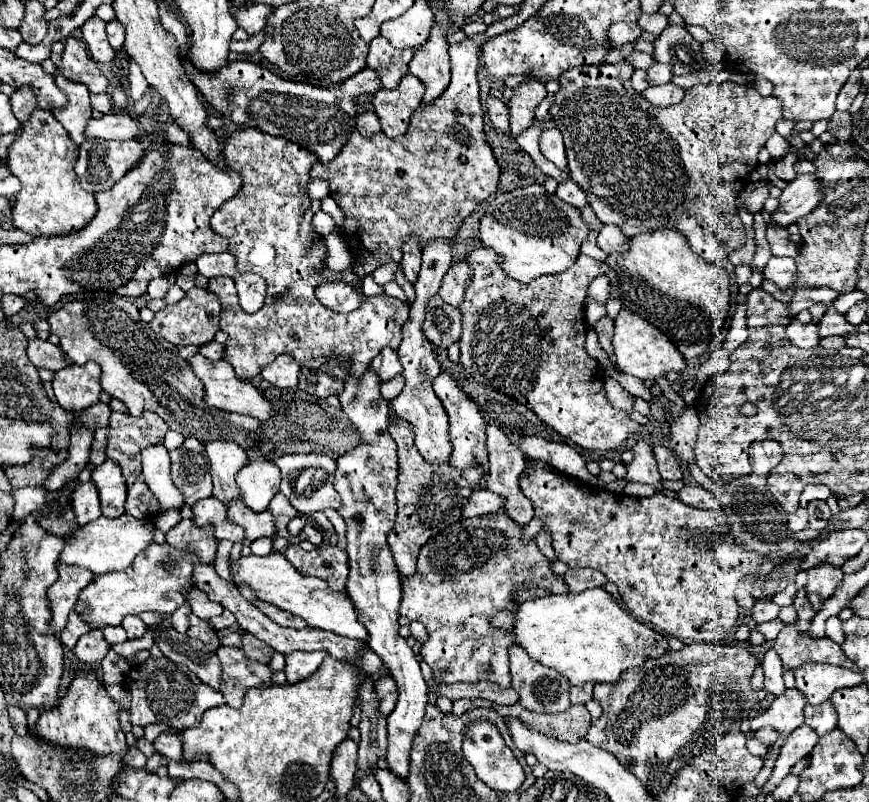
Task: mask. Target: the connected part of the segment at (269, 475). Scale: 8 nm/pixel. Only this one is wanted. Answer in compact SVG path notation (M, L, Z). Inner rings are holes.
M250 461L240 469L236 483L244 493L244 505L260 513L268 509L268 503L280 489L280 469L270 461Z

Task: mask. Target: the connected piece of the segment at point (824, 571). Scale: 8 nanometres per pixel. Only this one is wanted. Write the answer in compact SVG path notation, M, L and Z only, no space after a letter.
M812 567L812 571L808 571L808 585L806 585L806 595L810 599L810 595L814 595L812 605L818 611L824 601L834 593L836 583L844 577L844 573L840 571L840 567Z

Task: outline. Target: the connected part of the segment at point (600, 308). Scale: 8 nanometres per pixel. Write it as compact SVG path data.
M590 295L584 299L584 313L590 325L594 325L598 319L602 319L606 315L606 303L598 303L596 299L592 299Z

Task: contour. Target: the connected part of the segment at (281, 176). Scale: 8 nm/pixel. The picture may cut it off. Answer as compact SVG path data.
M246 127L226 139L222 157L230 169L242 175L244 185L234 199L212 215L212 229L230 241L236 269L240 273L254 271L264 277L268 285L264 307L250 315L238 307L236 287L230 277L208 281L208 291L222 303L220 329L228 335L224 359L234 367L240 379L256 377L260 369L272 363L280 353L292 355L302 367L328 371L332 377L360 377L382 347L400 345L402 325L408 319L408 303L380 295L364 299L360 309L346 315L328 311L318 303L314 295L316 283L328 279L358 283L358 277L352 275L350 269L342 273L314 271L326 257L324 239L312 231L310 199L306 197L308 171L316 155L284 137Z

